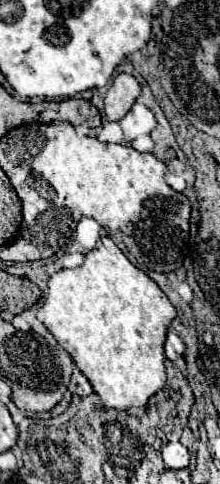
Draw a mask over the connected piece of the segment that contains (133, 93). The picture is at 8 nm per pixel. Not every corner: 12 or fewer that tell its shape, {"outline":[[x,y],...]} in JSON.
{"outline":[[131,74],[105,94],[107,120],[121,120],[141,94]]}

